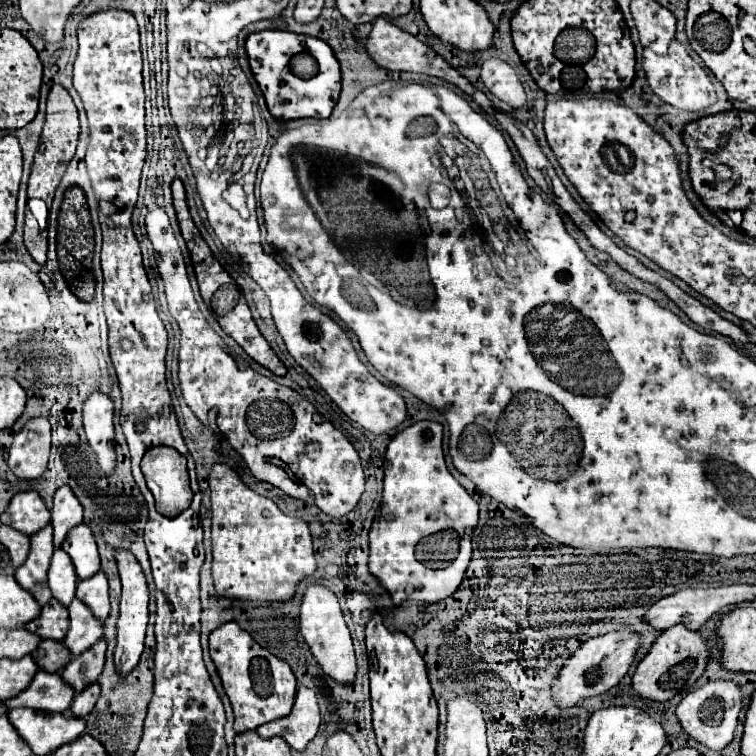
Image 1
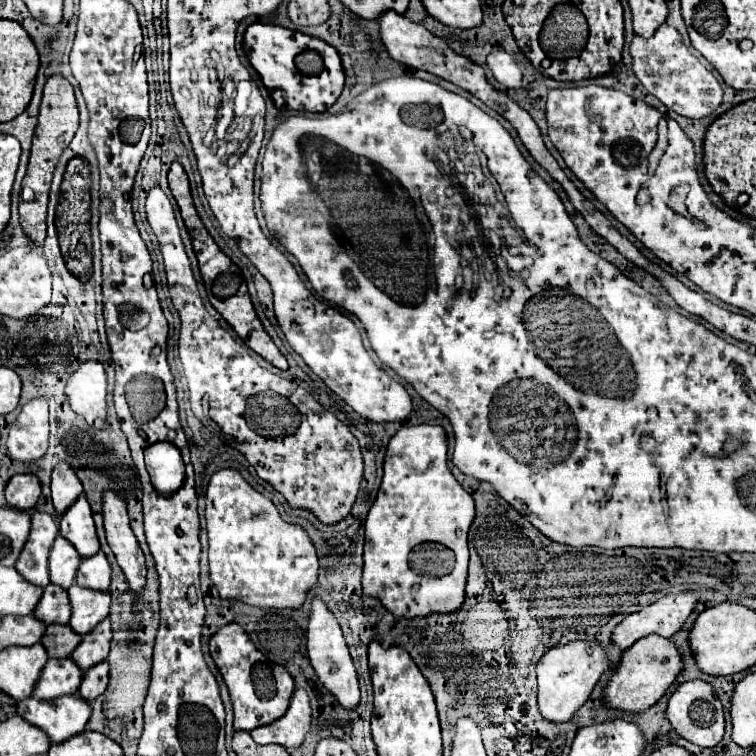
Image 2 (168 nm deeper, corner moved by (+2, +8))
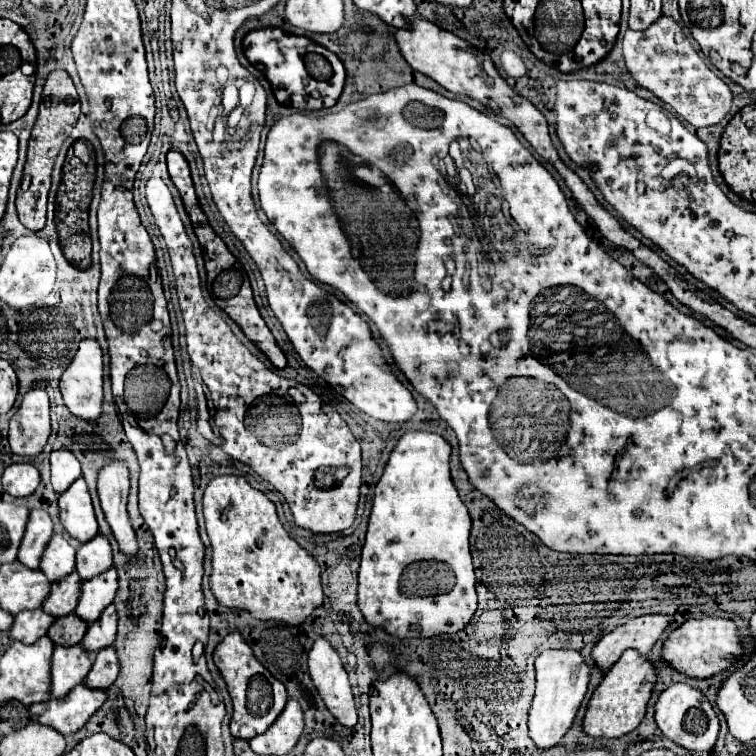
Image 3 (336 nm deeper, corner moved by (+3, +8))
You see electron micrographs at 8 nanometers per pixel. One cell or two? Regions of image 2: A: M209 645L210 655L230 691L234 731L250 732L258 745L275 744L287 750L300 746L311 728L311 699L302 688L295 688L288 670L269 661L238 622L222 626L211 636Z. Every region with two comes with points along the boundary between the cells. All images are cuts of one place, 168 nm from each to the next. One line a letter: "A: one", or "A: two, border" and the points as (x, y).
A: two, border (295, 688), (290, 697), (289, 704), (280, 718), (276, 718), (267, 724), (248, 731)

